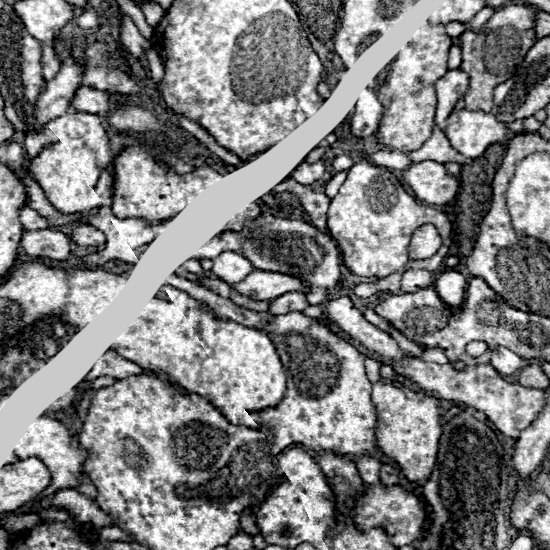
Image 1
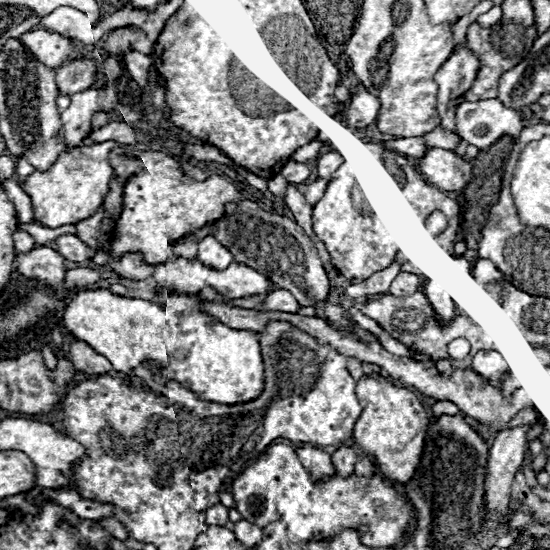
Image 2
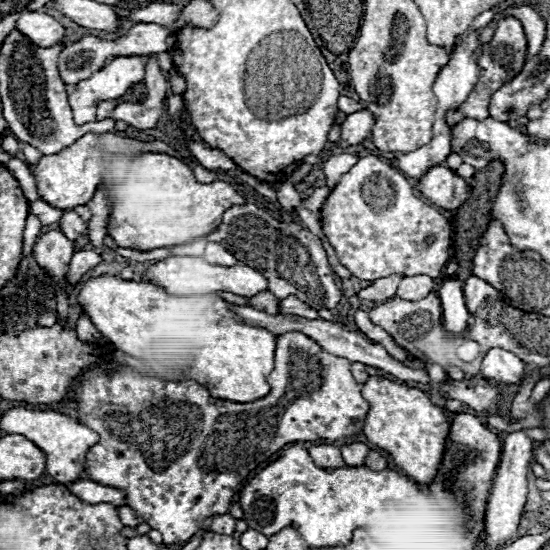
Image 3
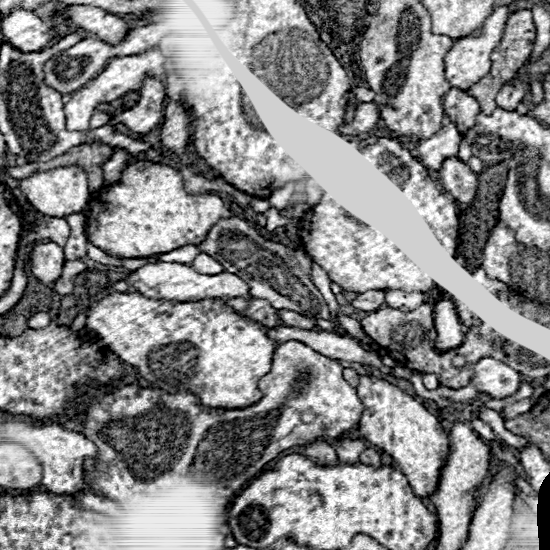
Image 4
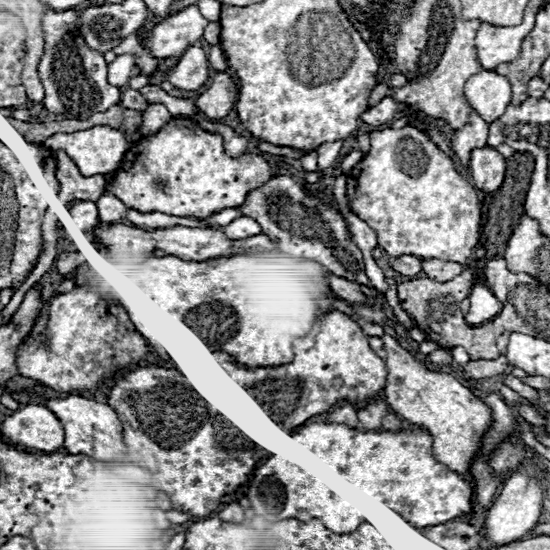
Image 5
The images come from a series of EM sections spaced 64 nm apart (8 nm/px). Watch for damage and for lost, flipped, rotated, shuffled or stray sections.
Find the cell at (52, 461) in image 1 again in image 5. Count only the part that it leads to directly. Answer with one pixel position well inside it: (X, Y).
(93, 430)

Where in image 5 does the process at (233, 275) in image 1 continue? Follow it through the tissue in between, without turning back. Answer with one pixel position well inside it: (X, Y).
(244, 227)

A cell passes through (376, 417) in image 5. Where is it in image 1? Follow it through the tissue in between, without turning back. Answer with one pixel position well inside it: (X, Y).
(369, 469)

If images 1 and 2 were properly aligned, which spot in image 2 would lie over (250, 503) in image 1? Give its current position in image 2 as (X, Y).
(224, 475)

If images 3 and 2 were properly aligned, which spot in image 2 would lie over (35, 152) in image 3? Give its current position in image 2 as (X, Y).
(27, 171)

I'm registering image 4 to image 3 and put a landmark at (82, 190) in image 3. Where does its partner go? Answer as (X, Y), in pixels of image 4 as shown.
(73, 200)

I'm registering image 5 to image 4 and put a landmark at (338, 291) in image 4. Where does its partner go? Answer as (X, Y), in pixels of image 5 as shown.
(380, 252)

